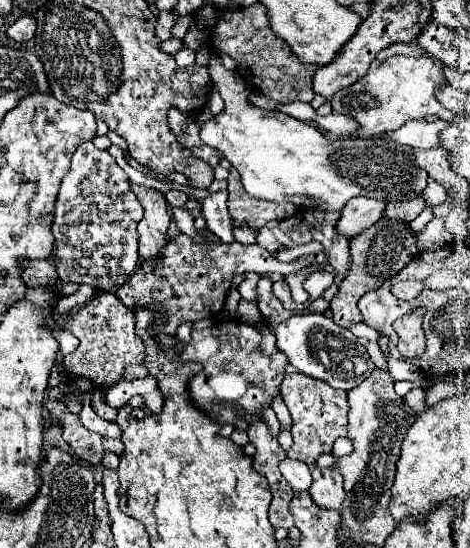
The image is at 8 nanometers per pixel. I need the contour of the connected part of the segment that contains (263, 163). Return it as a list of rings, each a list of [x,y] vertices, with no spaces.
[[[211,58],[207,69],[225,100],[225,110],[203,124],[201,140],[217,148],[239,172],[247,194],[269,202],[291,202],[299,208],[339,212],[355,196],[393,202],[409,200],[409,196],[417,196],[427,188],[429,174],[415,164],[409,146],[375,138],[331,142],[307,122],[249,104],[247,84],[235,72],[226,70],[220,58]]]

